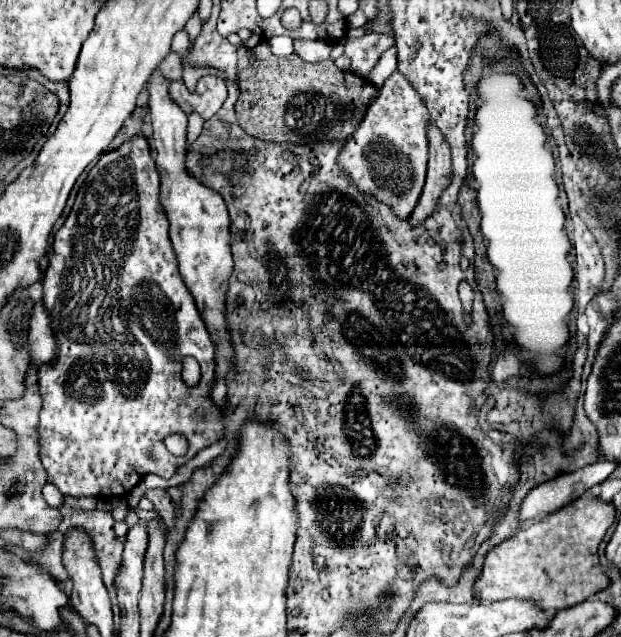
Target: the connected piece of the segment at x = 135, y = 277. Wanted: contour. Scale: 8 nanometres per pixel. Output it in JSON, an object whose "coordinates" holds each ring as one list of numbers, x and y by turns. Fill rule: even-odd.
{"coordinates":[[133,136,131,140,123,142,119,148,103,154,99,162,91,168,87,174,83,186,77,192,75,204,65,220,65,224,57,230,55,242,53,242,53,256,49,260,49,268,43,276,43,306,49,308,47,300,55,300,53,312,51,312,51,328,57,340,57,358,39,368,39,390,43,396,43,408,41,408,41,420,39,420,39,458,47,472,47,482,57,486,63,496,97,496,97,498,115,498,127,494,131,488,139,484,139,480,147,474,159,474,163,478,171,478,177,470,177,466,189,462,197,456,199,450,211,446,213,442,221,440,225,434,221,414,213,412,211,404,211,388,215,384,215,344,211,342,211,336,195,308,195,302,191,300,191,294,187,288,183,288,183,282,179,280,179,272,175,272,175,254,171,252,171,240,167,236,167,216,163,216,163,208,159,208,159,174,155,172,155,162,149,154,149,144,143,136],[193,356,201,366,201,382,195,388,187,388,181,380,181,368,183,358],[181,432,189,440,189,452,179,458,173,456,163,442,167,434]]}

